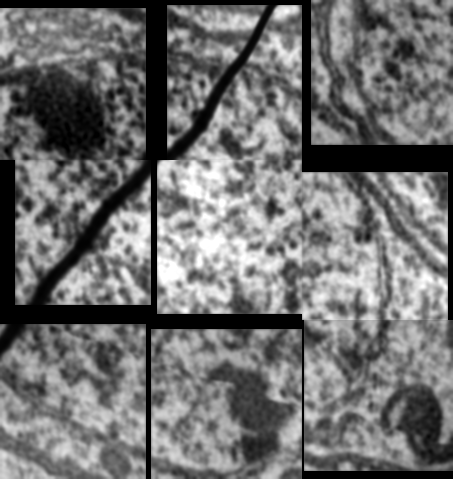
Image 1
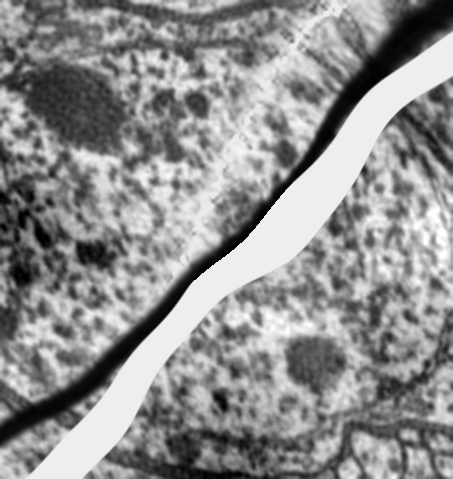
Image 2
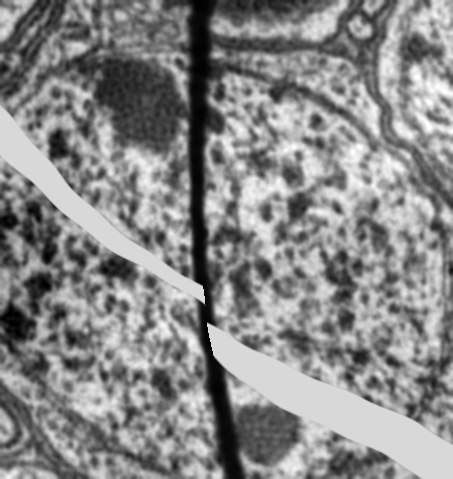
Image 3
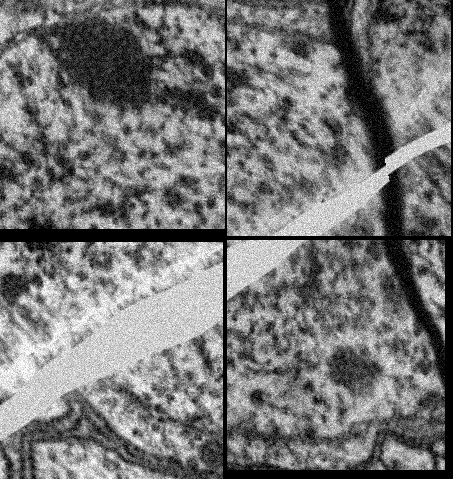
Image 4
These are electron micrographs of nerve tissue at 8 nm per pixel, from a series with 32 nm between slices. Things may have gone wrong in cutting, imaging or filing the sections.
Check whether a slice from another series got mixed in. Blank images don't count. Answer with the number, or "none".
none

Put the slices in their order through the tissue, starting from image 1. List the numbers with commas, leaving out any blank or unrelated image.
1, 3, 2, 4

